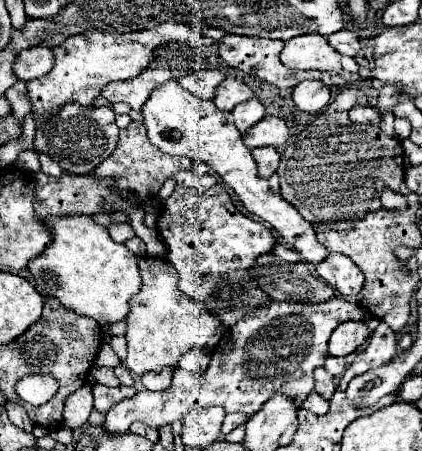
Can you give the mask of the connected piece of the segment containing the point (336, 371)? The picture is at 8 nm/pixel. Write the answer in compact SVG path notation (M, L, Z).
M328 355L326 357L326 363L324 363L324 369L330 373L330 375L342 375L344 369L346 369L346 359L344 357L332 357Z

